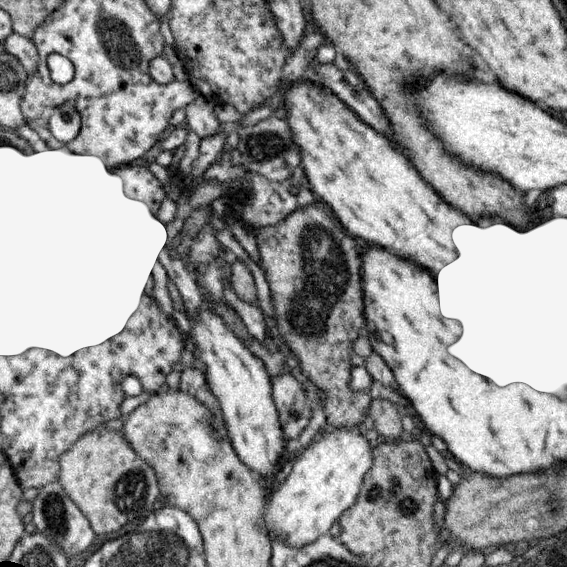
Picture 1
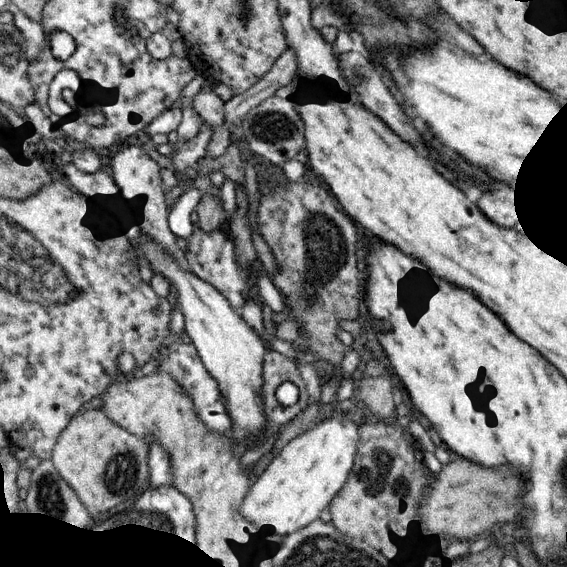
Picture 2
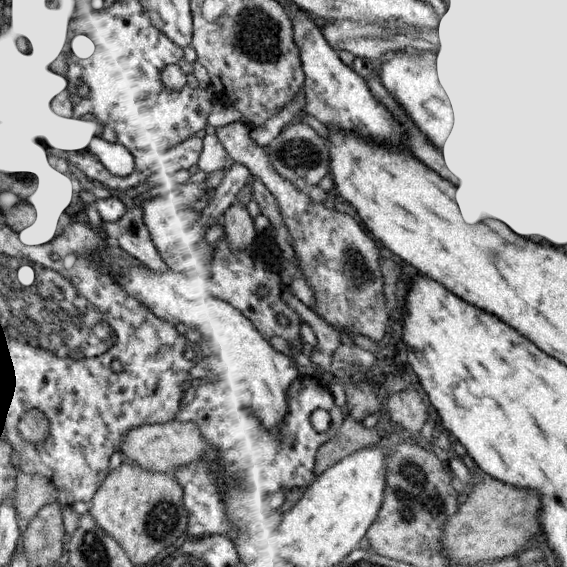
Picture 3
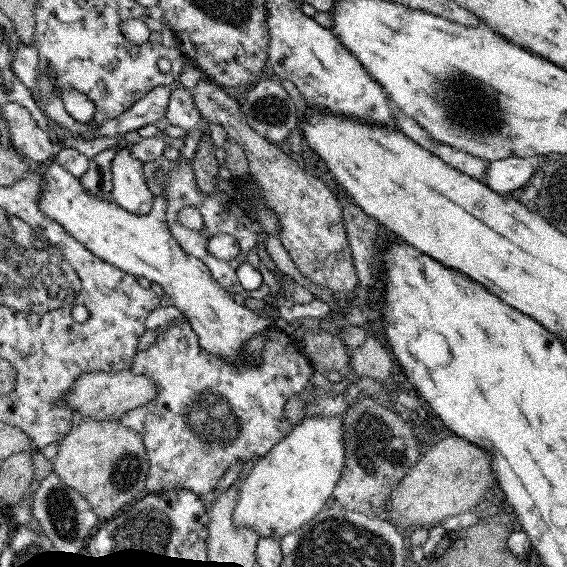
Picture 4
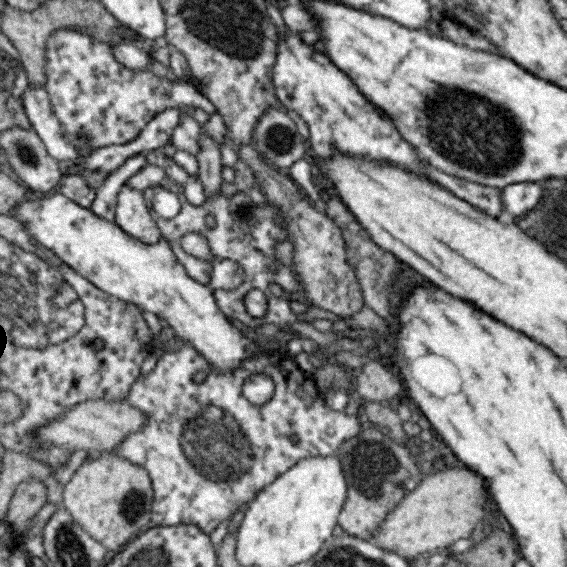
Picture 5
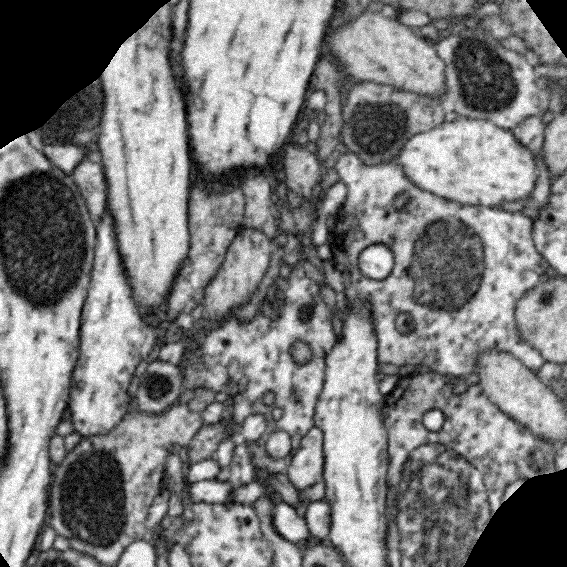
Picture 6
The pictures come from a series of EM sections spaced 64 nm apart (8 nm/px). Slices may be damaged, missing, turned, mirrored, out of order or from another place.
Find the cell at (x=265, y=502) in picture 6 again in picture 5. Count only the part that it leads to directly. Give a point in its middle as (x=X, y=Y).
(x=37, y=105)

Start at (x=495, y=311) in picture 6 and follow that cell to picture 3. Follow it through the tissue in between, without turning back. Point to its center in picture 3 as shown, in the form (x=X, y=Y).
(x=282, y=458)

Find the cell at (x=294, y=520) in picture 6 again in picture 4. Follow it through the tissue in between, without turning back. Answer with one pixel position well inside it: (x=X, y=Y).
(x=151, y=110)

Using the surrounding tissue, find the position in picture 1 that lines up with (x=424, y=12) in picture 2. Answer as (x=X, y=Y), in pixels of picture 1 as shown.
(x=421, y=29)

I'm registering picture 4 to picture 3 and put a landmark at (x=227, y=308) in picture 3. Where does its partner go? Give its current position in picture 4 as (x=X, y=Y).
(x=195, y=264)

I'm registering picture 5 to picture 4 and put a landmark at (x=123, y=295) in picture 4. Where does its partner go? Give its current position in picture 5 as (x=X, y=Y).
(x=130, y=324)

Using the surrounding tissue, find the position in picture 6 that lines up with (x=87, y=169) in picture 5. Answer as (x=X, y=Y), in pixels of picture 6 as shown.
(x=295, y=528)

